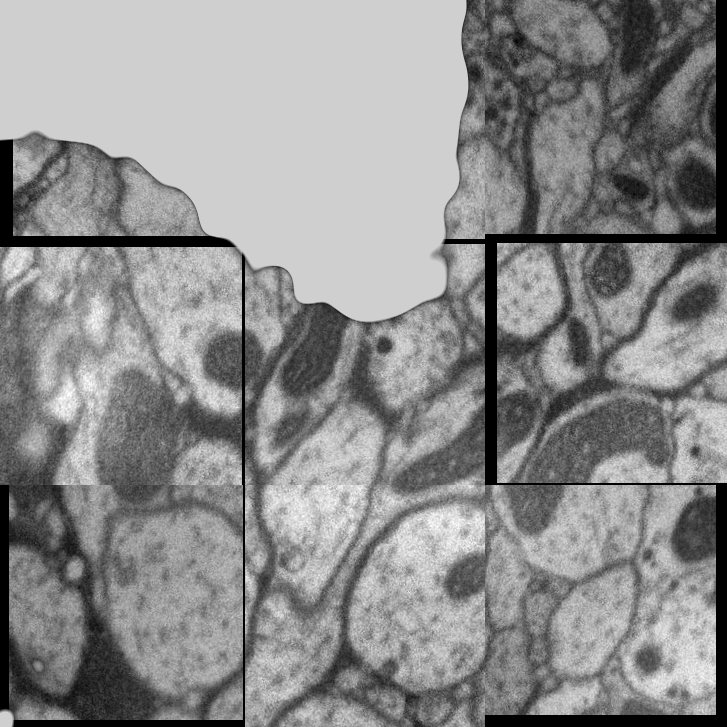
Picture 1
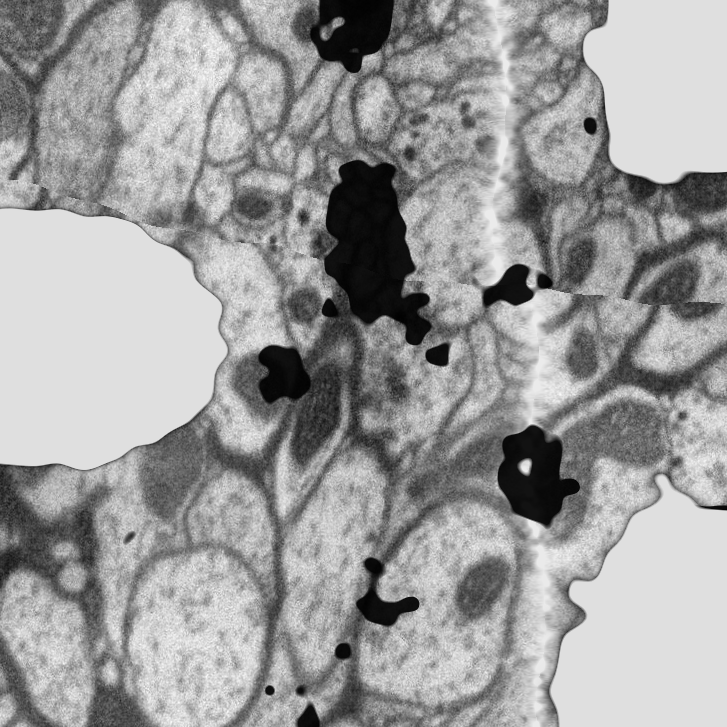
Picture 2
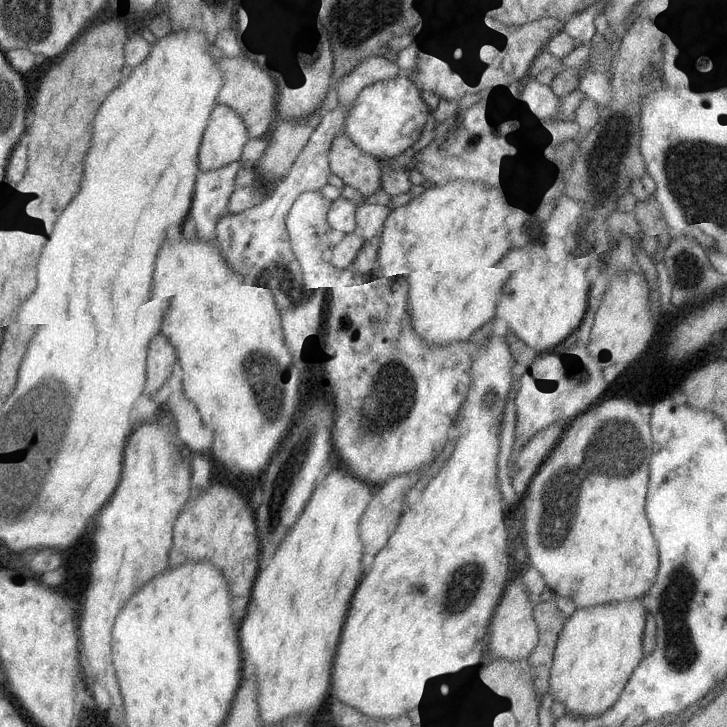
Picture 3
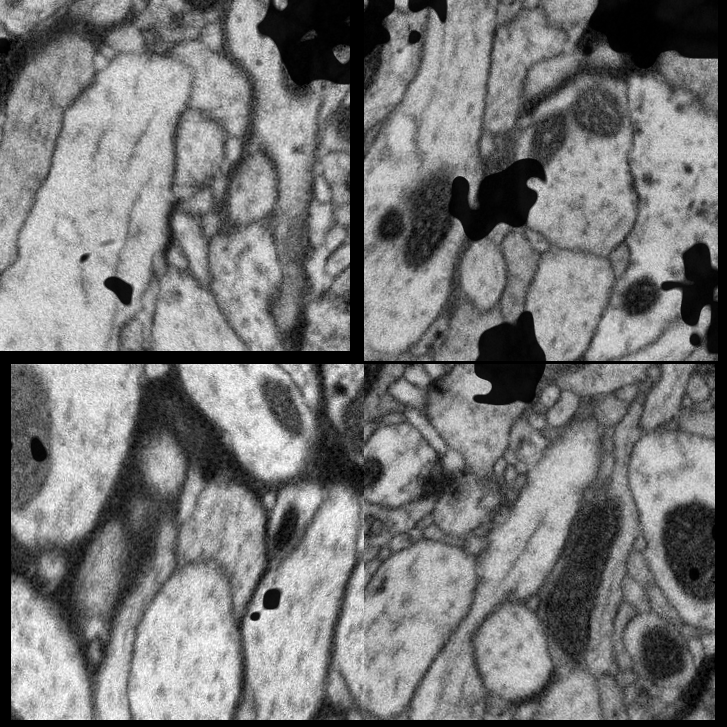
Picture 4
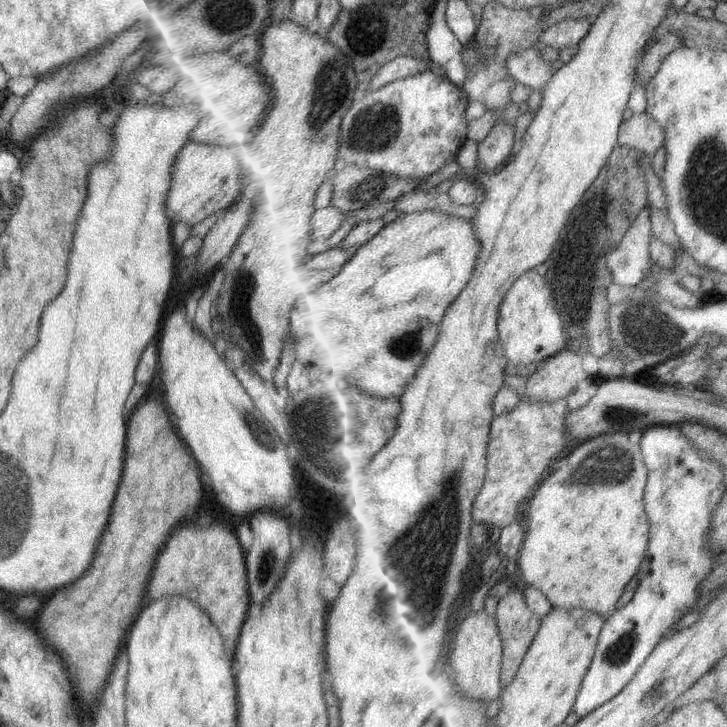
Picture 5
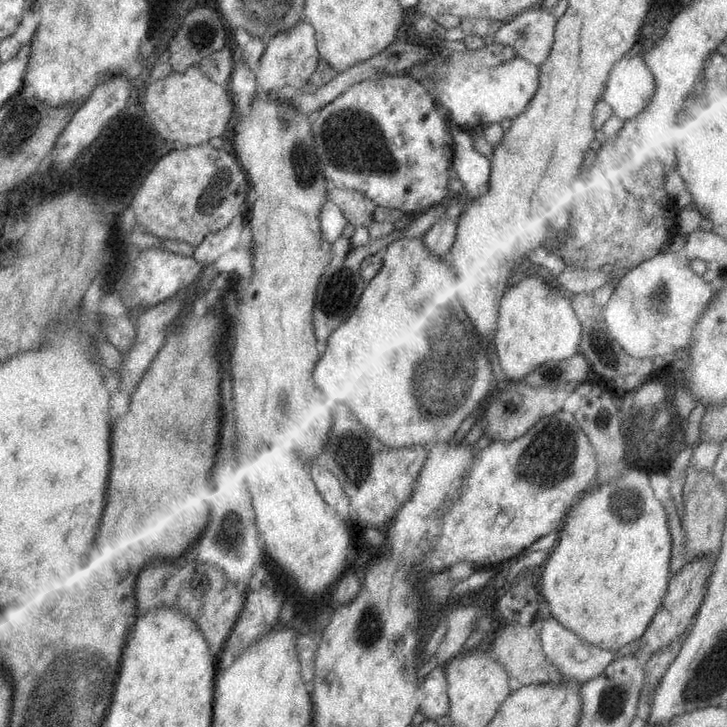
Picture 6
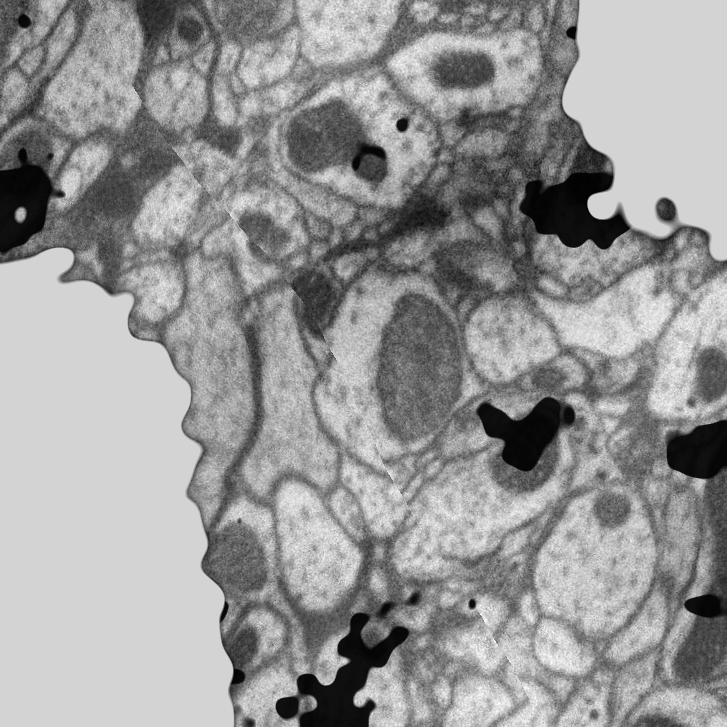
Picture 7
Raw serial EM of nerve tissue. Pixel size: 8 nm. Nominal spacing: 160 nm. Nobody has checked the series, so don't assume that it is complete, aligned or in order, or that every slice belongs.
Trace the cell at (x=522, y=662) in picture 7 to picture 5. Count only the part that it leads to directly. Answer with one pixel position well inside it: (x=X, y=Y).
(x=519, y=625)

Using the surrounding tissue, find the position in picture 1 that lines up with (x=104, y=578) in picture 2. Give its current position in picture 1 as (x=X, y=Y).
(x=85, y=562)

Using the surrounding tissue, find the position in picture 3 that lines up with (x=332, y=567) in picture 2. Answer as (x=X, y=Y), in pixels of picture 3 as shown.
(x=319, y=566)

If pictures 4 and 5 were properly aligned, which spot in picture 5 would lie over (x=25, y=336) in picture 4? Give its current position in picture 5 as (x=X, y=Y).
(x=56, y=396)

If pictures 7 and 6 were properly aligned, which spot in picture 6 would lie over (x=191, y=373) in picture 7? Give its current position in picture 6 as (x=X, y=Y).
(x=181, y=368)

